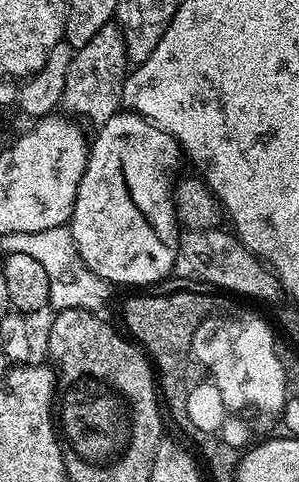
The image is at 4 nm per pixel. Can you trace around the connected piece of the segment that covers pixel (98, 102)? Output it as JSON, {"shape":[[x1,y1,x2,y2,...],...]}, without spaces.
{"shape":[[116,23,104,25,95,31,95,35,91,35,82,49,74,52,71,67,67,67,67,87,63,87,60,108,66,109,64,112,74,118,86,117,94,121,94,126,99,127,122,108,121,92,130,65,129,56,125,54,121,26]]}

